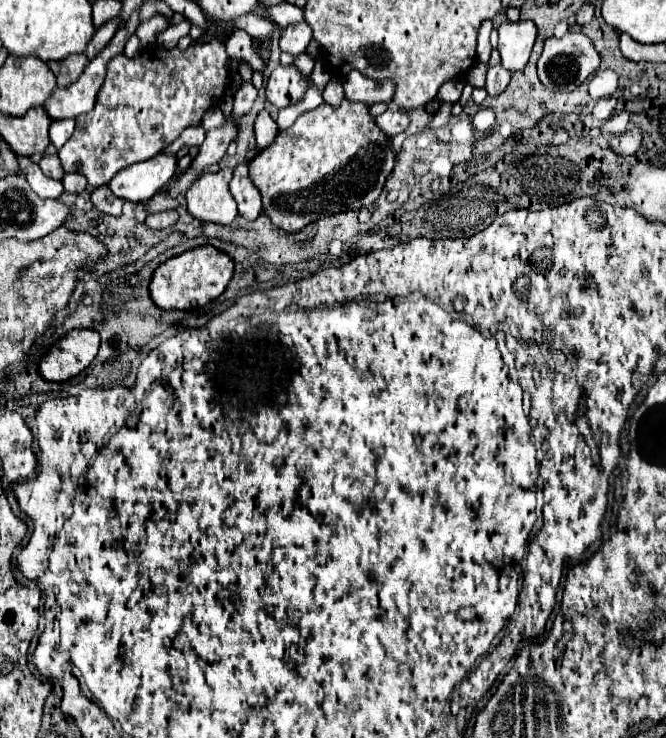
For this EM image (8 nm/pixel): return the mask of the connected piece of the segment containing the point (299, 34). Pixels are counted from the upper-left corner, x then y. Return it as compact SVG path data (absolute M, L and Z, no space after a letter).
M298 22L298 24L290 24L282 30L280 36L280 50L288 52L292 56L298 56L306 50L308 42L312 40L312 28L306 22Z

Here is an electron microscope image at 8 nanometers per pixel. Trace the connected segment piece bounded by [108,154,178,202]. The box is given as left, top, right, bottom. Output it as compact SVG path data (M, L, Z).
M158 154L154 160L146 160L146 164L134 164L134 168L124 168L118 172L118 176L110 180L108 188L114 196L130 202L148 200L170 182L174 176L176 160L176 156Z

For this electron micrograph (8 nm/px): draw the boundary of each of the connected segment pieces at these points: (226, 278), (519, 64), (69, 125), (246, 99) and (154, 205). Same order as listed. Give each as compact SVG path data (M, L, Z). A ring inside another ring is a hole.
M198 246L162 262L150 280L150 298L162 310L192 310L218 298L234 274L234 262L214 246Z
M530 20L502 22L498 28L498 52L502 56L502 66L510 72L524 70L532 46L536 40L536 24Z
M66 118L66 120L54 120L50 124L50 140L52 144L66 144L68 138L74 132L74 120Z
M240 82L238 90L234 94L234 112L232 112L232 118L234 120L242 120L246 116L246 112L252 108L256 96L258 96L258 90L254 88L252 82Z
M156 194L148 204L146 204L146 212L164 212L164 210L172 210L172 208L178 208L182 204L182 200L174 200L172 196L162 196L162 194Z

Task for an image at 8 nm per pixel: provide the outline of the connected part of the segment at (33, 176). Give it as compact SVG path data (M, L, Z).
M33 164L22 171L28 184L32 186L32 190L40 196L40 198L60 198L60 194L64 192L62 182L58 180L50 180L45 176L38 164Z

